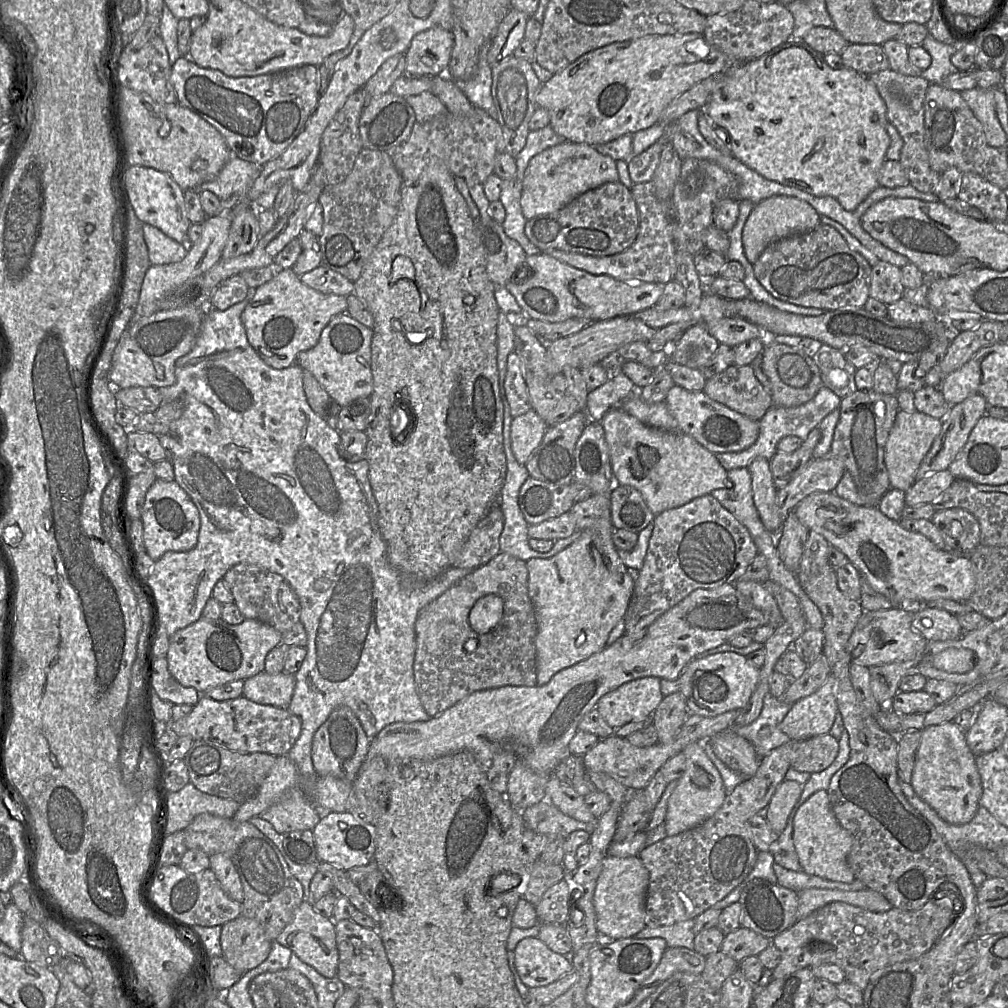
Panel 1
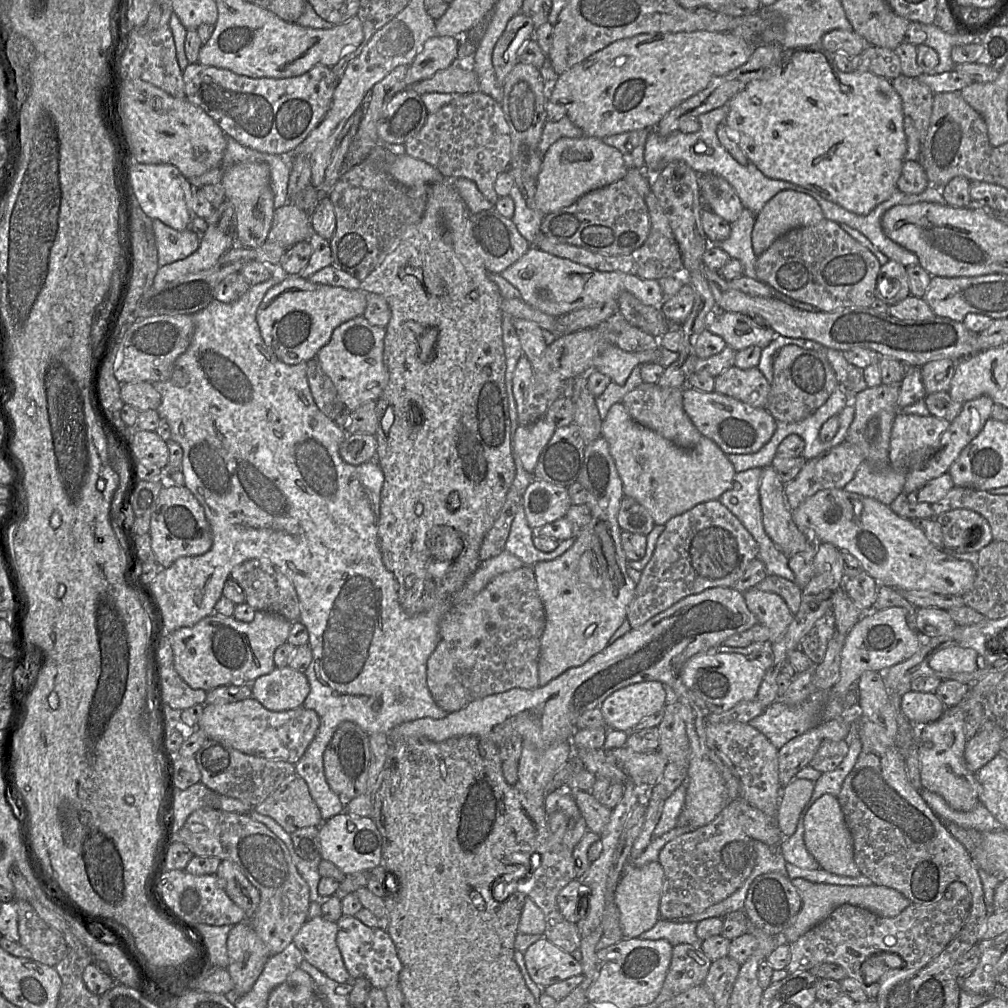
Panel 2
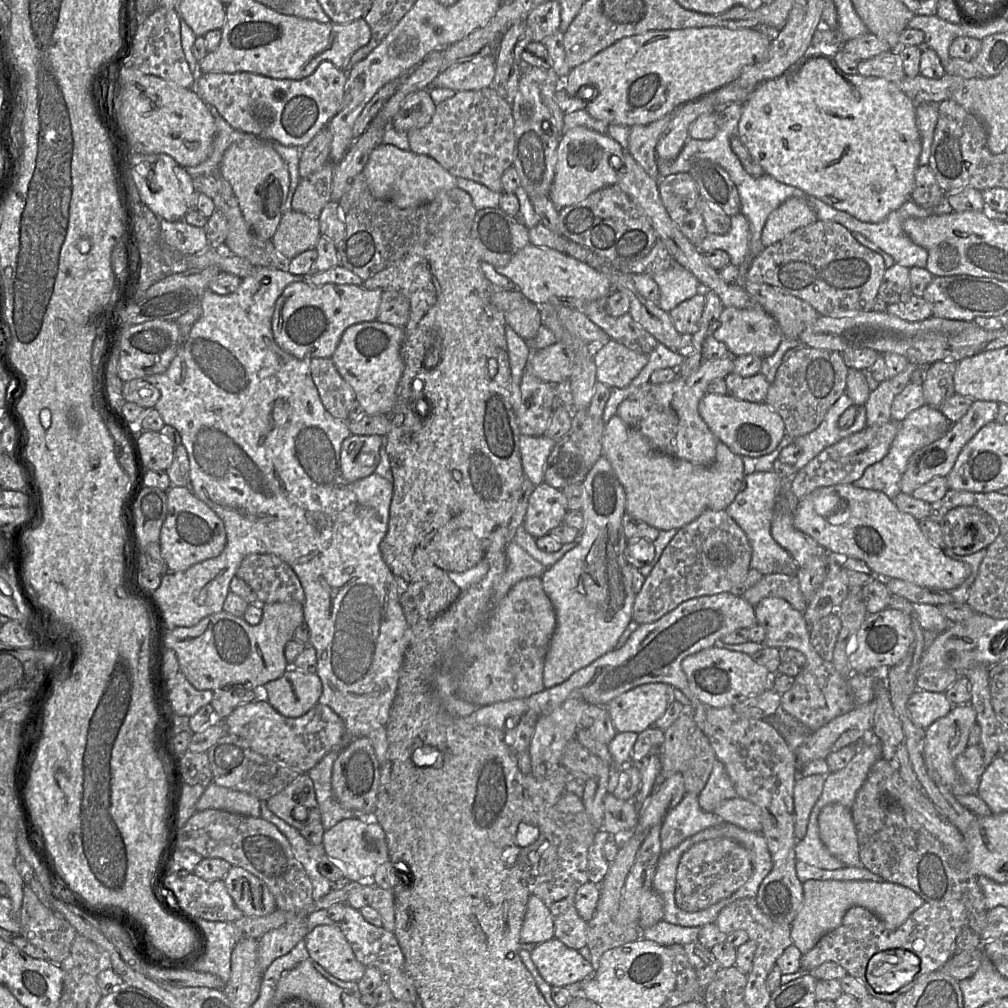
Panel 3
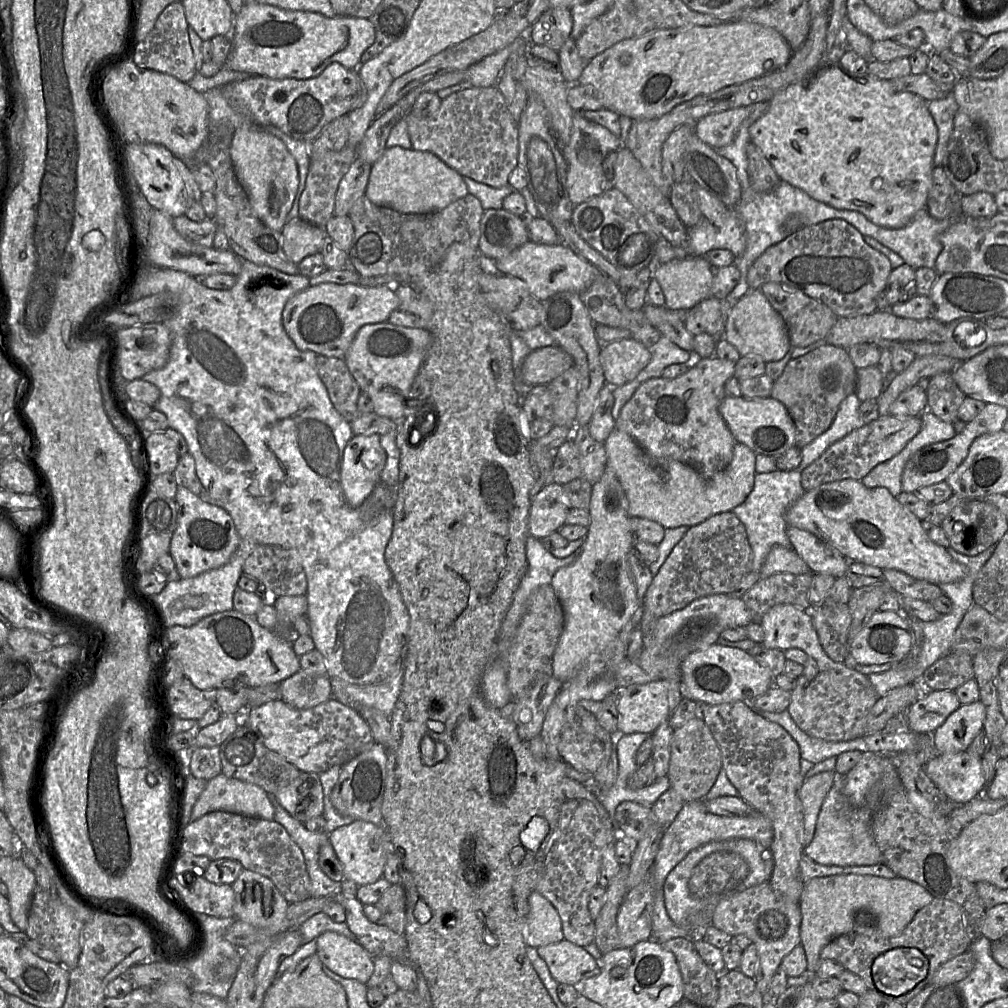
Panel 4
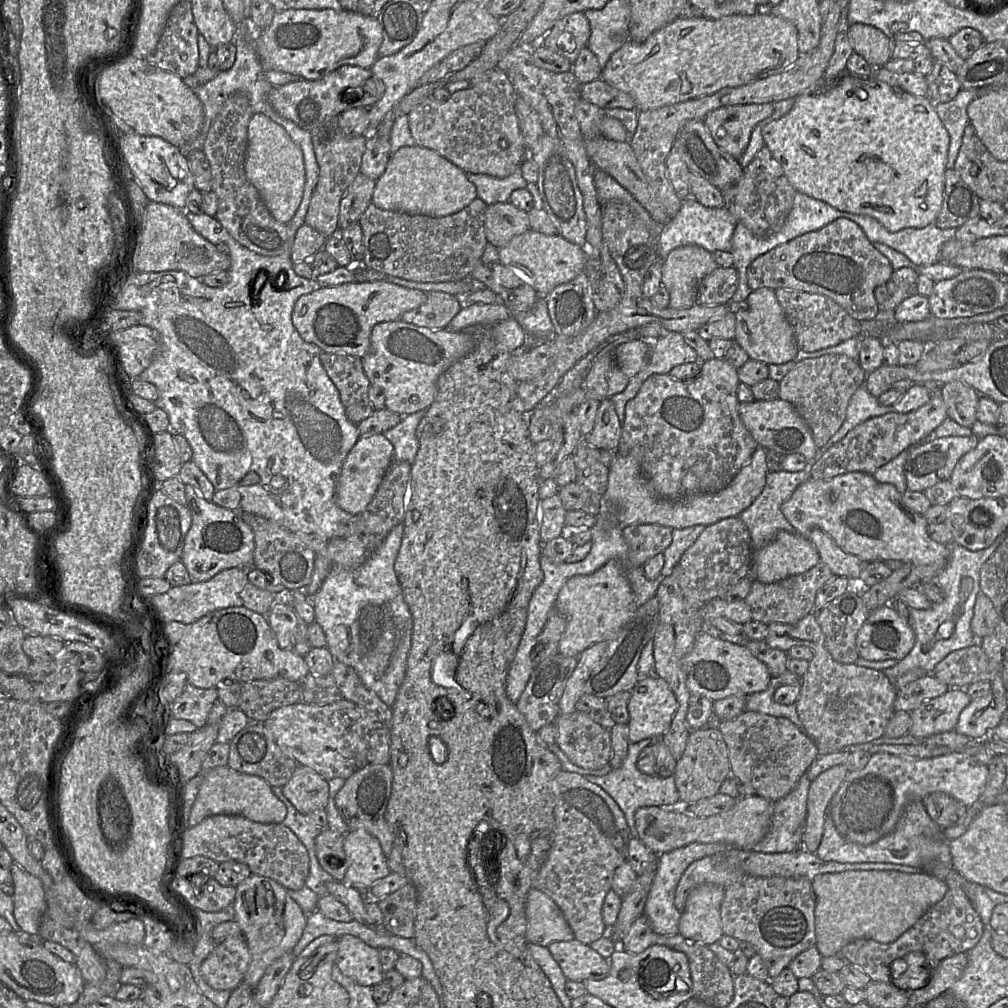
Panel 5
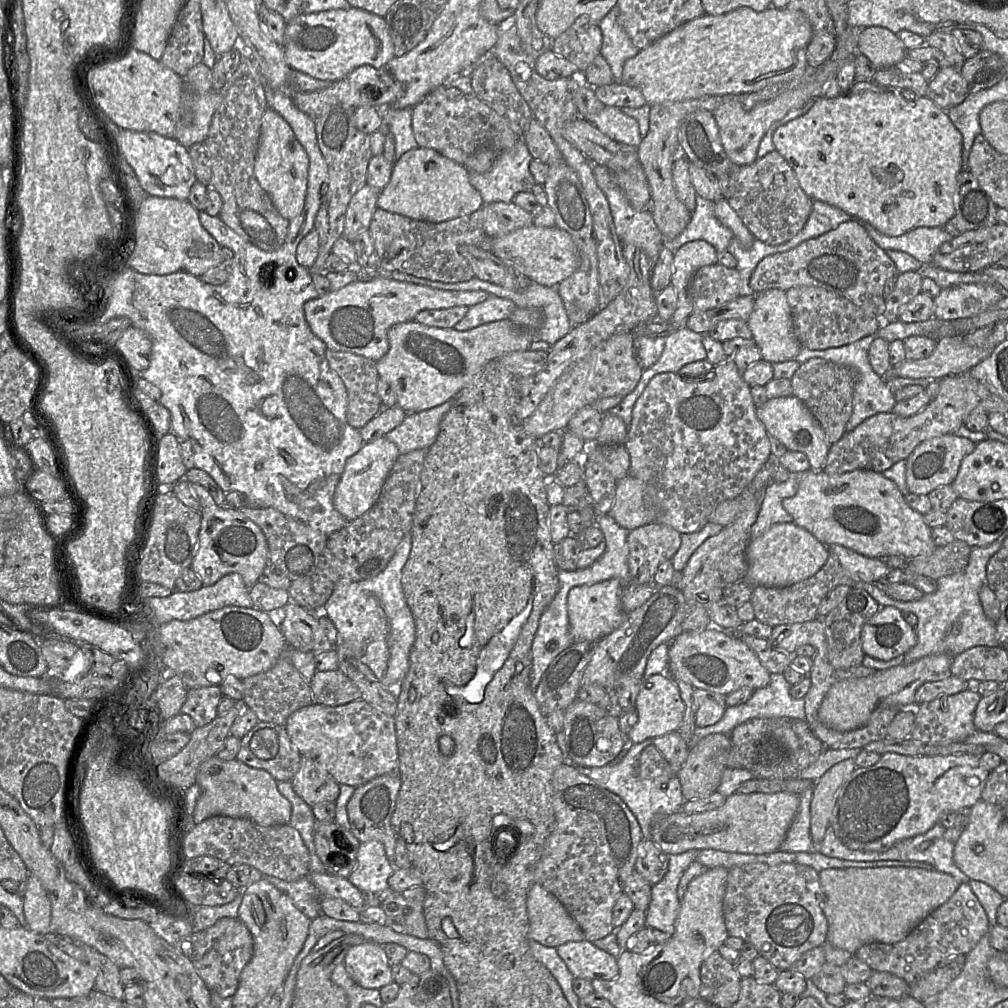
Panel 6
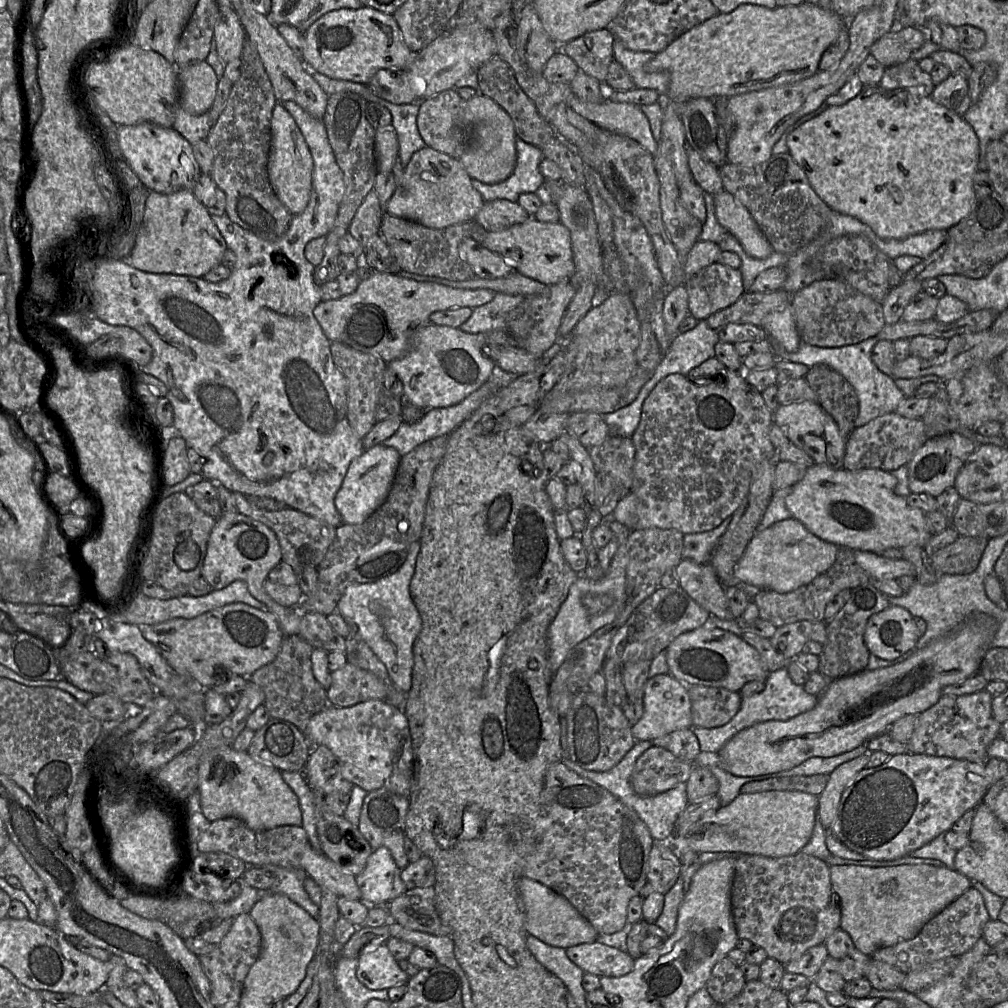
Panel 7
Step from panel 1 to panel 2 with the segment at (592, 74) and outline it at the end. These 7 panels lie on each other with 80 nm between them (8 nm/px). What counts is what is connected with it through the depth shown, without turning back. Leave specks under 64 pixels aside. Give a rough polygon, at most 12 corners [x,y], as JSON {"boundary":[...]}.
{"boundary":[[644,33],[559,75],[583,135],[653,128],[754,46]]}

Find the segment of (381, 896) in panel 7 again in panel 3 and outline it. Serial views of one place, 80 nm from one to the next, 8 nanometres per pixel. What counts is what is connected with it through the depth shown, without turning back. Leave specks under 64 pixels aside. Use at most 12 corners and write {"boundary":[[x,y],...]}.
{"boundary":[[373,818],[341,820],[324,832],[325,855],[350,881],[371,882],[389,861]]}

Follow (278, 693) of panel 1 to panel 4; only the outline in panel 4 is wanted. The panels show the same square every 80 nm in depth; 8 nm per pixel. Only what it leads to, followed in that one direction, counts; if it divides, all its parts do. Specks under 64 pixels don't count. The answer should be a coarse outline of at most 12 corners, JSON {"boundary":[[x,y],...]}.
{"boundary":[[299,671],[279,683],[281,701],[309,709],[332,698],[326,675]]}

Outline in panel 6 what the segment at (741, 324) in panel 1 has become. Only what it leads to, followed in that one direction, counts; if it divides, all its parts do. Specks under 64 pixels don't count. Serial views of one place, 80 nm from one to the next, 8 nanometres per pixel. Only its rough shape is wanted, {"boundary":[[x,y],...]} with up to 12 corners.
{"boundary":[[755,293],[746,323],[762,360],[801,350],[786,293]]}

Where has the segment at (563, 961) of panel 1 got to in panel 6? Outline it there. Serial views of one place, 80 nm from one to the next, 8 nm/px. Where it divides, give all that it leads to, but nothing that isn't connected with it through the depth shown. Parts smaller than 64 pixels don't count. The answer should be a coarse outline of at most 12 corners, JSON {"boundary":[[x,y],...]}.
{"boundary":[[587,940],[556,948],[576,979],[613,980],[617,958]]}

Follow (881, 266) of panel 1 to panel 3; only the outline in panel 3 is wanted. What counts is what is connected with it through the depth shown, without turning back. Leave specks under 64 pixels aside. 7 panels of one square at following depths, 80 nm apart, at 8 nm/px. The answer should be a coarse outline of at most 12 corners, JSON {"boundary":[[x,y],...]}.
{"boundary":[[887,268],[878,296],[890,305],[911,295],[909,268]]}

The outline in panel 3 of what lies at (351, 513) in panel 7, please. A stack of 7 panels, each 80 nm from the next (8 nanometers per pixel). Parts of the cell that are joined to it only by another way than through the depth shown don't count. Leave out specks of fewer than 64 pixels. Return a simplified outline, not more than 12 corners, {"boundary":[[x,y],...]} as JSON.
{"boundary":[[351,434],[342,443],[344,478],[375,472],[383,437]]}

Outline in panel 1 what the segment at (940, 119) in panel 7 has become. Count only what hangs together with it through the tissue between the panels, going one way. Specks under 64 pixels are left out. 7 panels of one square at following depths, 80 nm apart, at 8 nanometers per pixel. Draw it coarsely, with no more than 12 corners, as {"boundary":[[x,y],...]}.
{"boundary":[[803,39],[705,113],[763,177],[847,211],[891,144],[876,85]]}

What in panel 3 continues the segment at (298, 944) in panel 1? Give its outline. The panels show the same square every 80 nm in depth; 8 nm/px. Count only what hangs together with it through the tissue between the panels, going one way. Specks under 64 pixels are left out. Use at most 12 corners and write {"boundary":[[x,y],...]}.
{"boundary":[[318,925],[303,941],[310,959],[355,982],[366,967],[339,925]]}

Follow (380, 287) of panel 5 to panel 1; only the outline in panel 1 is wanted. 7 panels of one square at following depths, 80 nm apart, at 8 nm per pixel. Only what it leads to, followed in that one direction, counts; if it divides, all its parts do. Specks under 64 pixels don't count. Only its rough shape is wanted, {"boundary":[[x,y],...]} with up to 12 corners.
{"boundary":[[292,268],[255,288],[241,320],[269,366],[314,347],[345,296]]}

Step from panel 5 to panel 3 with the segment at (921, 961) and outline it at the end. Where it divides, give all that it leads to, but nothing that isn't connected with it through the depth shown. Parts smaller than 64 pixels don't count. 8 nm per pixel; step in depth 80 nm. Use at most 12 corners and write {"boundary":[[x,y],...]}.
{"boundary":[[911,951],[875,953],[865,977],[878,992],[911,983],[920,958]]}

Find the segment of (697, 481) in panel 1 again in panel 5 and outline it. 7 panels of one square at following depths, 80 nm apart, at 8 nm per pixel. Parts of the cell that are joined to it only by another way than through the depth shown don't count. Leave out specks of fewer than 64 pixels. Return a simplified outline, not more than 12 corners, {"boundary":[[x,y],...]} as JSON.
{"boundary":[[758,446],[725,489],[668,500],[616,450],[602,497],[623,528],[739,517],[769,472]]}

